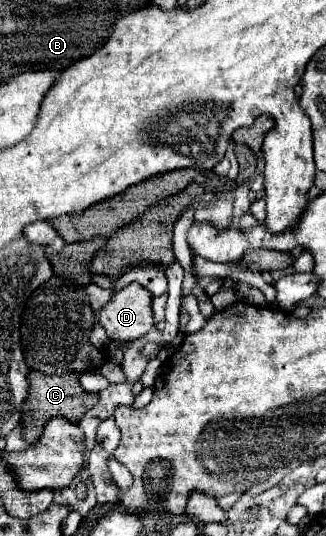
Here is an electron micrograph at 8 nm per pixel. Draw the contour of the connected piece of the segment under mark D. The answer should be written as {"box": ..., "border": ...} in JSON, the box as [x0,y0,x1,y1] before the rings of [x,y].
{"box":[94,283,152,341],"border":[[[130,283],[114,291],[110,301],[94,313],[96,323],[106,329],[112,341],[132,341],[146,335],[152,327],[152,293],[140,283]]]}

